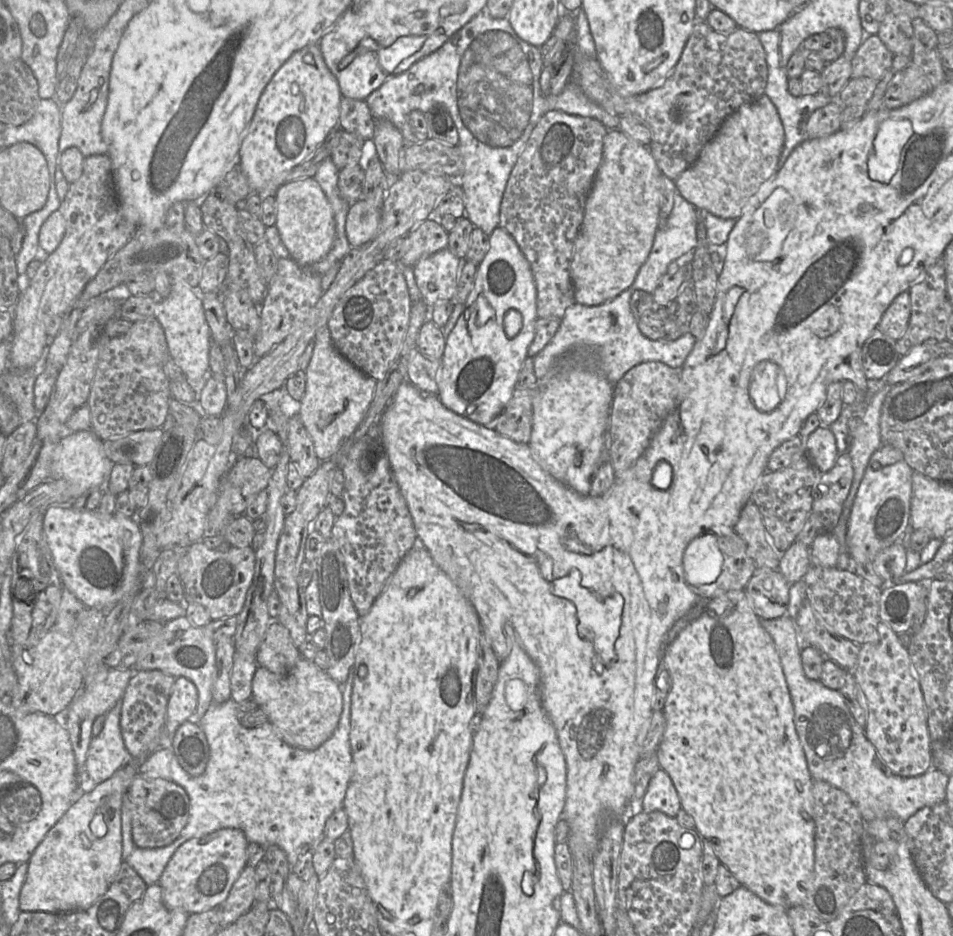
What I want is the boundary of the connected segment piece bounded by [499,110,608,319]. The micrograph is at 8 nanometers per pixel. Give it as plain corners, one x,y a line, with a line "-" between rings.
559,110
545,113
533,129
509,176
500,206
499,227
517,243
532,270
537,292
537,316
562,319
575,304
570,266
585,213
585,202
600,166
608,129
597,119

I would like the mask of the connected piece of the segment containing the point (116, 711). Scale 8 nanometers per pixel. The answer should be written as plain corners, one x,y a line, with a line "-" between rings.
122,699
106,714
104,727
90,743
85,769
96,786
134,758
125,747
120,729

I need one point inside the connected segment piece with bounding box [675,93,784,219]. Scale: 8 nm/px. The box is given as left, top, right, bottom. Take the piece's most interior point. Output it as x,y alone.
744,152

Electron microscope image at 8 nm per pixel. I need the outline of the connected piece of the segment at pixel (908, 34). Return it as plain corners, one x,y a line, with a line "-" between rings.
888,11
876,35
894,56
912,56
914,27
908,17

